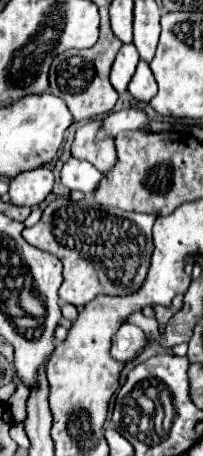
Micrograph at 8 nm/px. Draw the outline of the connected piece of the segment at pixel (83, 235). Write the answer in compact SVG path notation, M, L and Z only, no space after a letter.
M85 196L79 202L57 198L49 202L41 220L33 228L23 230L23 238L31 246L47 250L63 262L65 280L59 288L59 296L69 304L83 306L99 294L129 296L143 286L153 254L153 222L155 216L151 214L105 208L97 204L93 196Z

